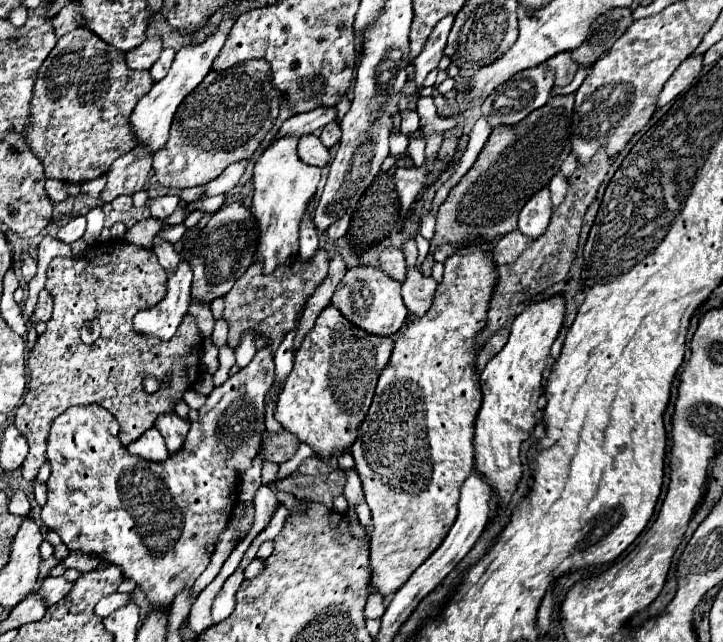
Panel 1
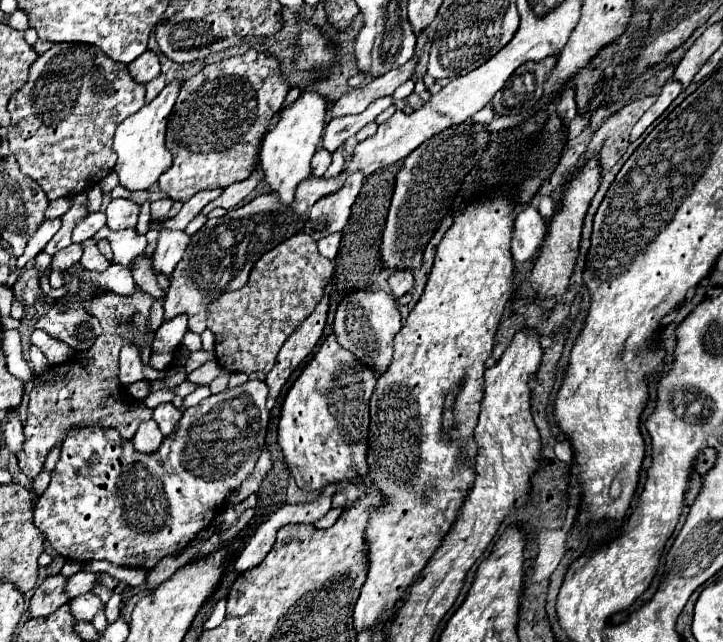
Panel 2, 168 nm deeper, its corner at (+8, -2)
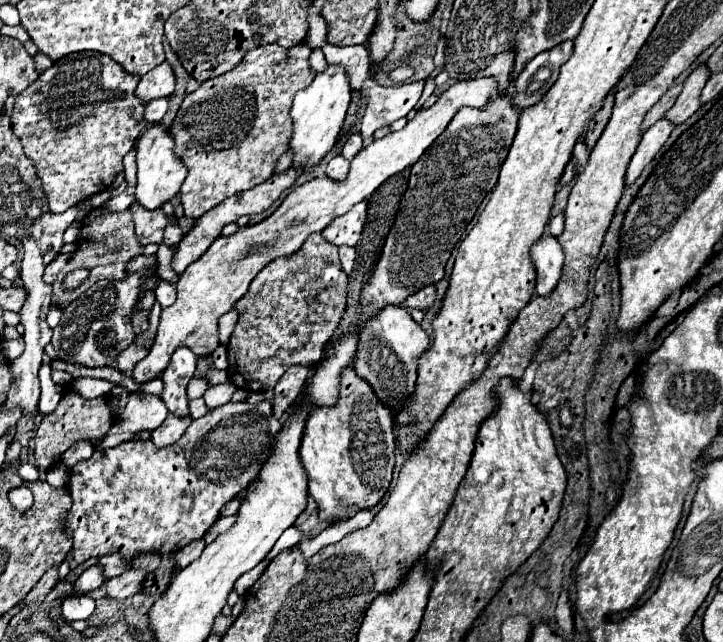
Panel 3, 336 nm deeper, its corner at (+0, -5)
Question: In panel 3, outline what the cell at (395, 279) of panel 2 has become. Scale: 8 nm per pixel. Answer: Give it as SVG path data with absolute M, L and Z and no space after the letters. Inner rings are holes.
M430 284L430 286L426 286L426 288L418 290L416 294L408 296L408 298L404 300L404 306L410 306L410 308L420 308L420 310L426 310L426 308L430 308L430 304L434 302L434 294L436 294L436 288L434 288L432 284Z

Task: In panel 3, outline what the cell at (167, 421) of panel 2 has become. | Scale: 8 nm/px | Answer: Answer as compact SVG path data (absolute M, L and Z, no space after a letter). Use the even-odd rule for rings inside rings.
M178 346L170 358L170 364L162 372L164 392L160 398L164 400L168 412L178 414L180 418L190 414L186 386L194 376L194 368L196 368L196 354L186 346Z

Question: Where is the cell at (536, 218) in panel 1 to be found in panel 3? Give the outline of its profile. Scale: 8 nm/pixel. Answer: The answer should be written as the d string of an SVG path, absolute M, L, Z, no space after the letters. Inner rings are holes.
M544 234L538 242L534 242L530 254L536 268L536 294L544 296L552 292L556 288L556 282L560 280L560 270L564 262L562 246L552 234Z

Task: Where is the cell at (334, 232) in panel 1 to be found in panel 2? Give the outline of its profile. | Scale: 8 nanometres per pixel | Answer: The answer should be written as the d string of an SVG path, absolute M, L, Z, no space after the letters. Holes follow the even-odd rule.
M332 233L332 235L326 235L318 241L318 247L320 247L320 253L328 259L334 259L336 253L338 253L338 245L340 245L340 233Z

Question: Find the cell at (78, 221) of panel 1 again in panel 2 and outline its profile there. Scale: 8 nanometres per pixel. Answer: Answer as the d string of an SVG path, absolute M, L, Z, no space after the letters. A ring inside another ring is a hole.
M102 211L88 213L80 223L76 223L72 231L72 243L84 243L86 239L92 239L104 225L106 225L106 215Z

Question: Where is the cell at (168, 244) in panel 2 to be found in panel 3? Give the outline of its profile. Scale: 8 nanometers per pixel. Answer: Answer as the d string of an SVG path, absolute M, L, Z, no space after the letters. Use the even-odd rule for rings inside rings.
M160 278L154 292L156 292L156 300L166 308L166 306L170 306L176 300L176 282Z

